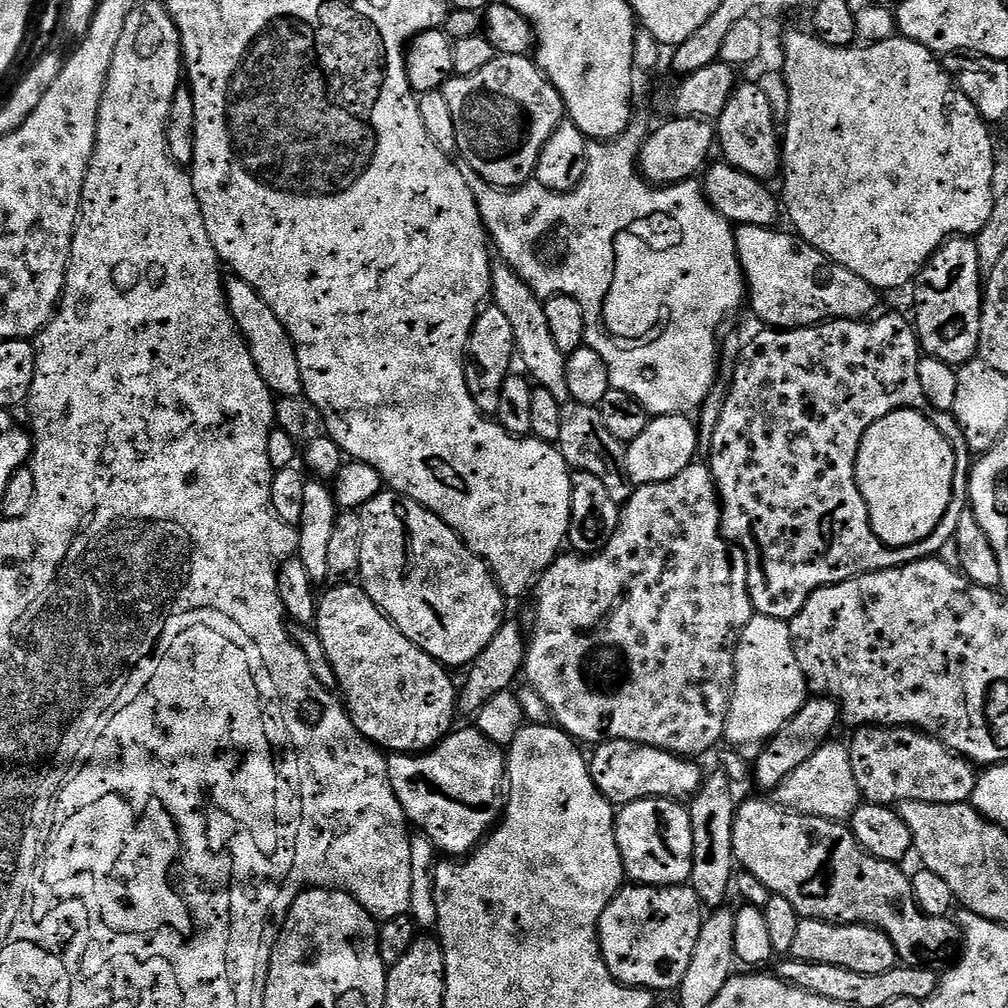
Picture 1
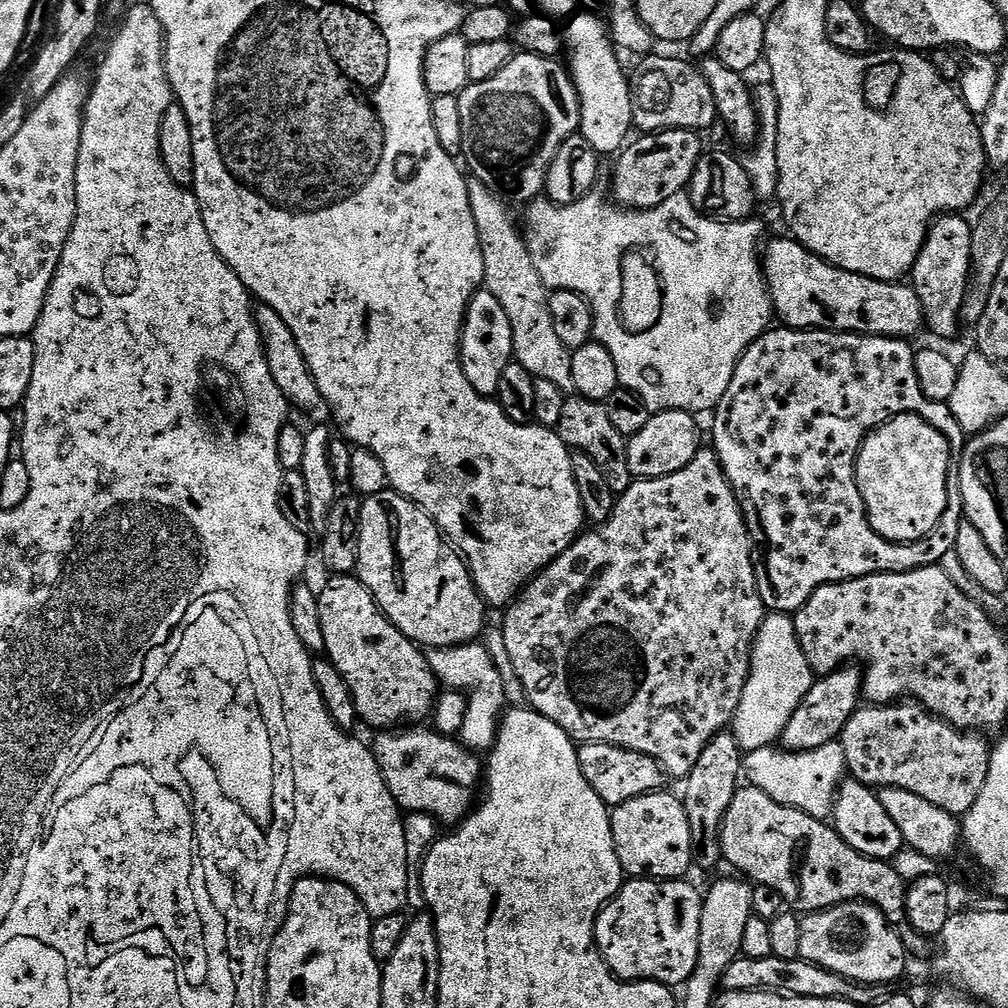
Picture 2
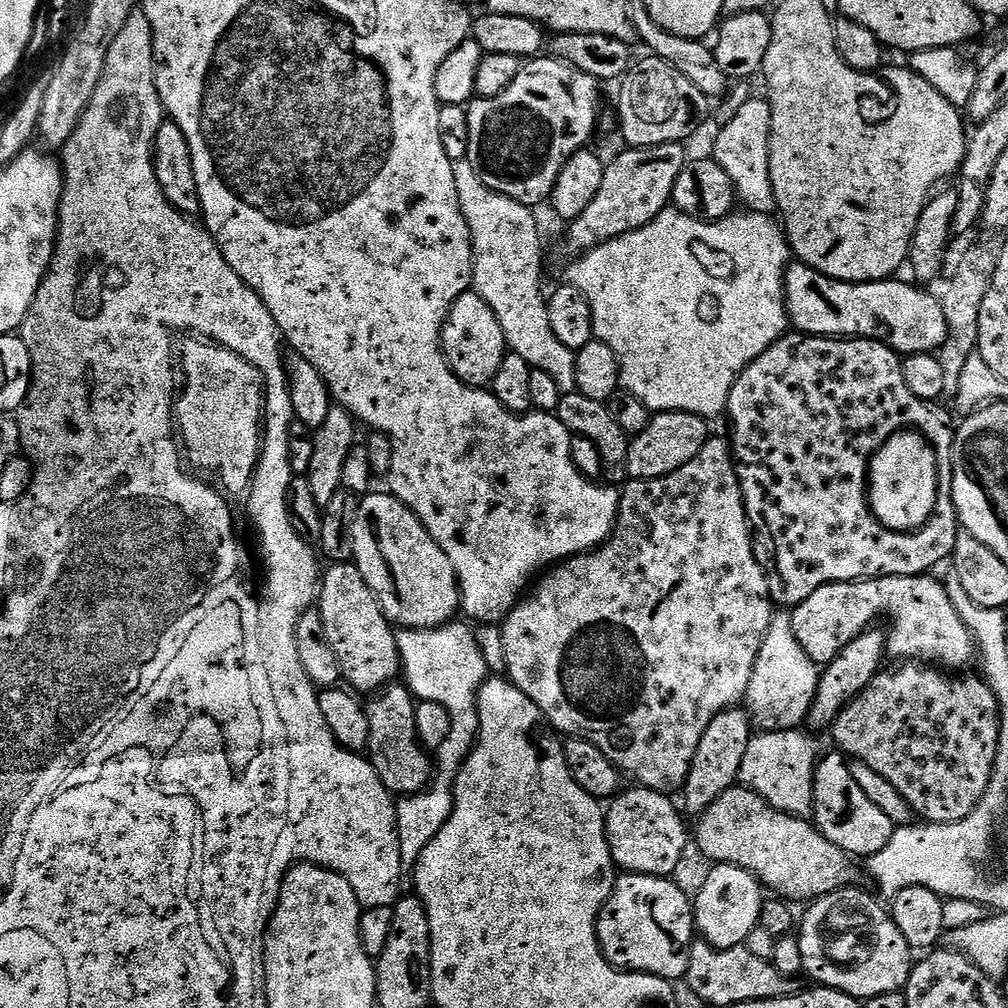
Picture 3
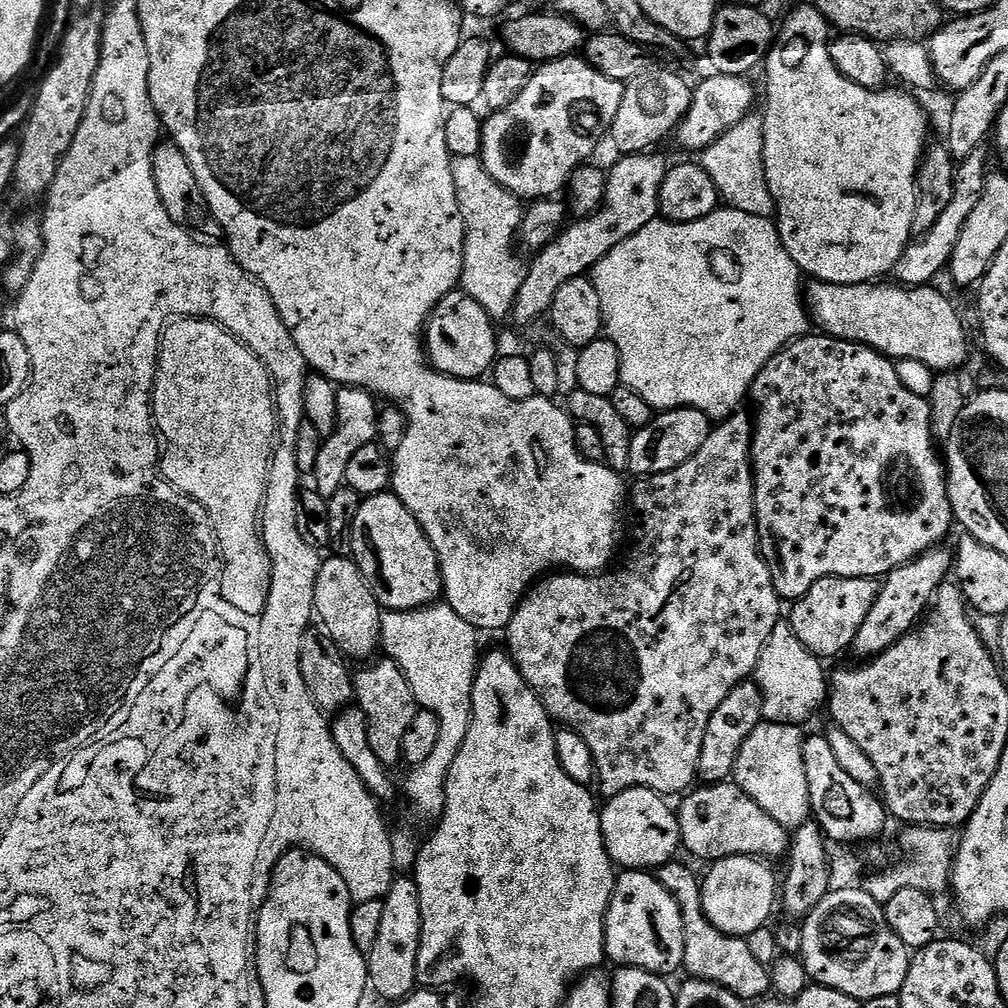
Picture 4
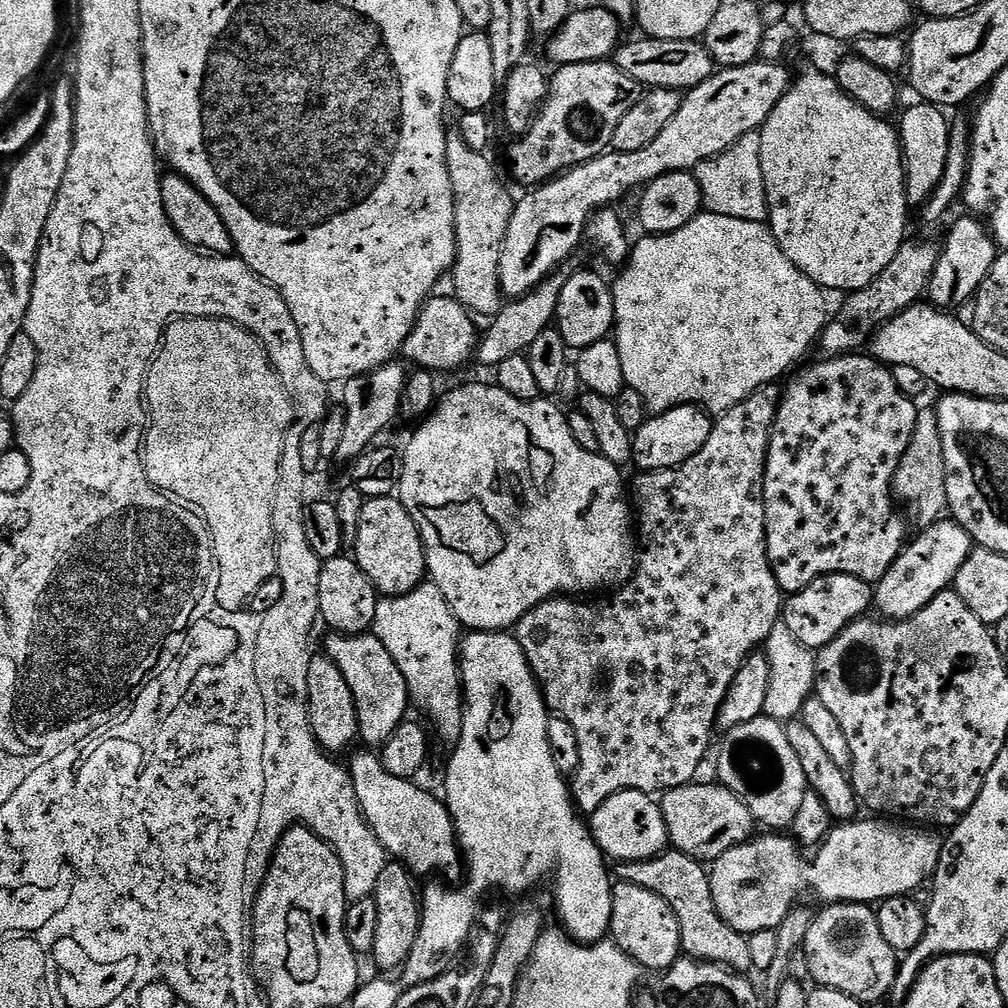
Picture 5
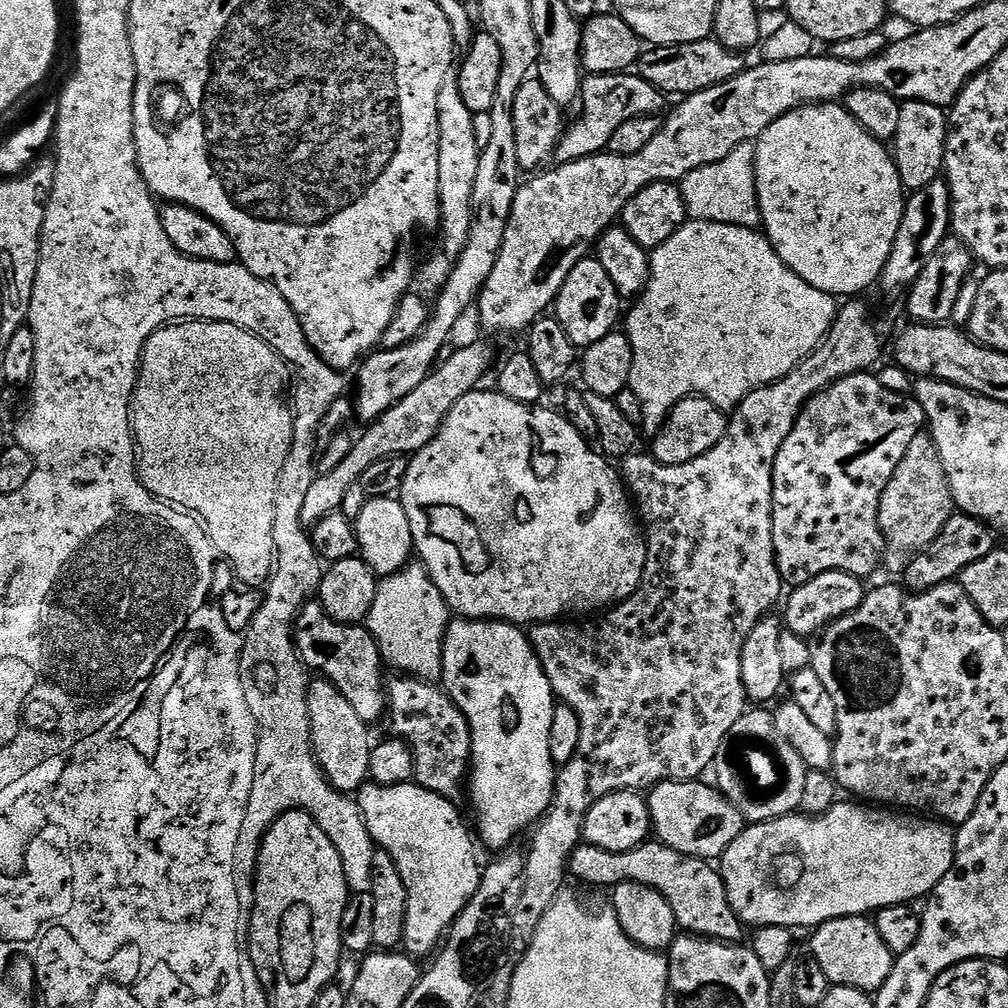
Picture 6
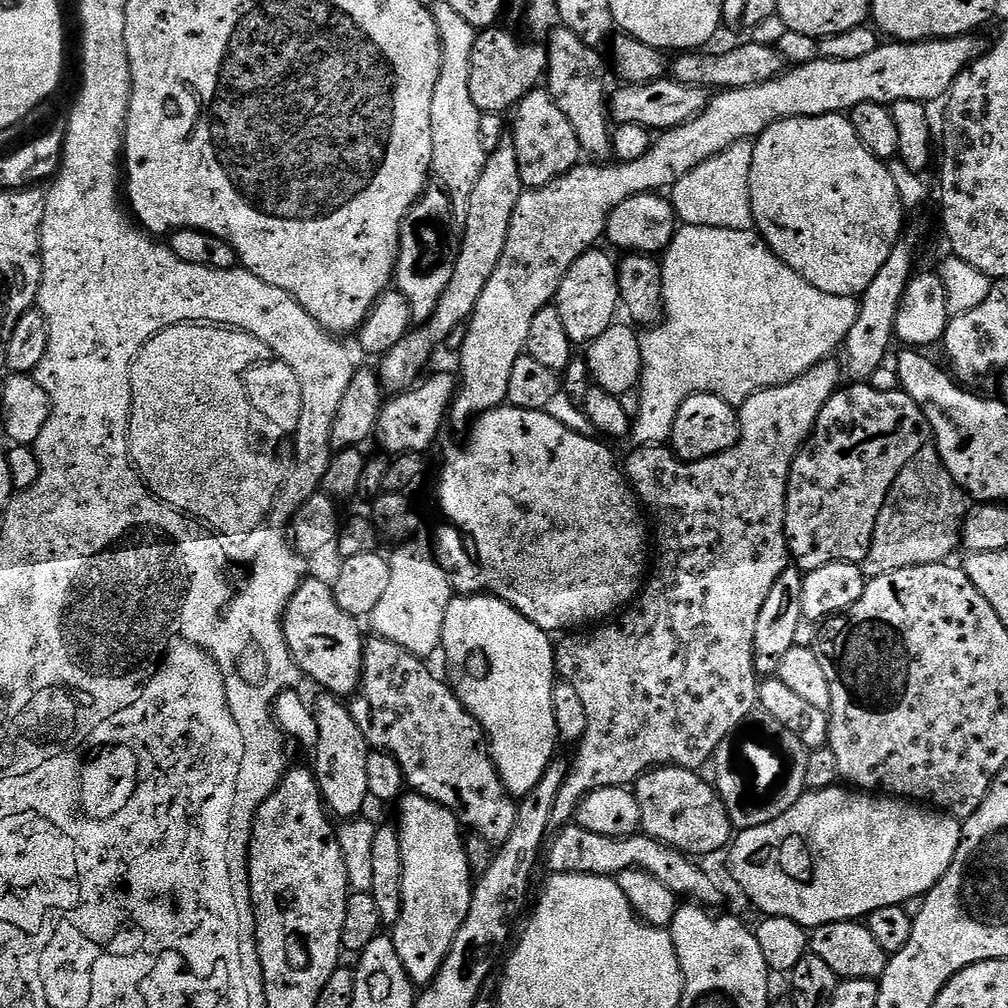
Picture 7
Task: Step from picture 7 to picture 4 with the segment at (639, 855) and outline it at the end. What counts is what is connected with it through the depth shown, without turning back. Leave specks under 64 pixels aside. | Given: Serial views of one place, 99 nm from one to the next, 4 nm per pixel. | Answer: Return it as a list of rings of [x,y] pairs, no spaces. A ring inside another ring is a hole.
[[[681,862],[663,864],[655,869],[654,875],[657,880],[670,890],[670,894],[678,902],[682,910],[682,922],[686,934],[686,950],[684,951],[683,971],[691,979],[714,982],[730,994],[745,1002],[759,1002],[772,992],[772,973],[769,965],[758,962],[754,953],[750,950],[747,939],[742,936],[731,936],[722,930],[718,930],[706,918],[706,910],[702,906],[702,880],[695,876],[686,865]]]

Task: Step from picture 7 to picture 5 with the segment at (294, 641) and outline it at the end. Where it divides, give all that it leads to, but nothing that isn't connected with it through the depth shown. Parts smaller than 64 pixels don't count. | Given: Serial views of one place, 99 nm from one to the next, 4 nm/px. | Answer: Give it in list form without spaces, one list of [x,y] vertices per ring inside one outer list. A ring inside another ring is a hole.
[[[332,634],[329,637],[323,651],[336,663],[338,670],[342,670],[346,683],[350,685],[350,694],[354,694],[360,723],[359,739],[365,740],[368,743],[365,745],[368,746],[383,746],[390,738],[390,734],[394,734],[394,730],[398,730],[398,726],[404,723],[409,715],[410,697],[406,678],[402,678],[402,670],[398,670],[394,658],[390,658],[386,646],[378,642],[375,634],[359,636]]]

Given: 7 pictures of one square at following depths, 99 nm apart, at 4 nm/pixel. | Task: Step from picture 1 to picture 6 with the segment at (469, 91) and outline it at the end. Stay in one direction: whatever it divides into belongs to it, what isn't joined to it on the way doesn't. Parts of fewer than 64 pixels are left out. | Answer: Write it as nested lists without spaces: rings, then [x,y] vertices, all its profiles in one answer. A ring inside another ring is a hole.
[[[619,72],[618,74],[585,75],[584,85],[580,88],[580,117],[567,125],[560,144],[556,147],[555,159],[561,164],[569,164],[587,156],[603,153],[608,147],[610,138],[614,138],[614,130],[622,126],[630,118],[639,116],[655,116],[663,113],[665,93],[646,82],[639,74]]]

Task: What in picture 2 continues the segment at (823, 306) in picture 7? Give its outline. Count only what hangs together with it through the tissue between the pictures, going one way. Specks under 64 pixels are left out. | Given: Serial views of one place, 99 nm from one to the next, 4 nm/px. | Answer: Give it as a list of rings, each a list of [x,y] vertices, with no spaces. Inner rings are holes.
[[[593,190],[587,192],[587,194],[578,202],[561,205],[553,204],[552,201],[547,198],[541,198],[533,200],[531,204],[523,209],[524,224],[522,220],[522,231],[524,234],[524,241],[526,242],[526,250],[530,250],[530,259],[534,261],[534,267],[538,270],[538,278],[542,278],[542,282],[550,290],[570,290],[571,292],[577,292],[579,296],[584,296],[588,300],[588,305],[592,311],[592,317],[594,318],[592,335],[595,343],[606,346],[606,350],[610,350],[610,358],[614,358],[614,366],[618,366],[618,378],[620,379],[621,385],[627,388],[628,391],[633,392],[633,394],[645,404],[649,412],[653,414],[658,412],[690,412],[693,414],[701,414],[700,412],[711,413],[718,406],[718,402],[722,402],[722,394],[726,394],[726,386],[730,386],[730,378],[734,378],[734,370],[738,366],[738,362],[742,358],[744,351],[749,348],[761,334],[769,331],[770,325],[773,323],[771,320],[774,320],[772,295],[768,293],[768,283],[764,280],[764,269],[762,267],[762,241],[765,239],[764,228],[756,221],[756,218],[725,222],[723,220],[714,220],[710,216],[704,216],[696,207],[694,207],[694,205],[692,205],[692,199],[688,197],[687,191],[674,194],[674,198],[666,198],[666,202],[662,202],[662,206],[658,206],[657,208],[642,208],[639,210],[622,208],[619,204],[609,199],[605,193],[604,196],[600,193],[600,190]]]

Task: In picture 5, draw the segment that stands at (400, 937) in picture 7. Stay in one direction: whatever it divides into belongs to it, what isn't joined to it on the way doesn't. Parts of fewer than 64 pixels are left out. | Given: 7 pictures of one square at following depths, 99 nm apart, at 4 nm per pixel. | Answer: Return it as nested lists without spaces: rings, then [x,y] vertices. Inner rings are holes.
[[[372,750],[364,751],[368,752],[353,751],[351,753],[351,756],[353,755],[352,761],[347,761],[346,771],[348,775],[352,777],[352,781],[354,782],[354,794],[358,794],[358,802],[360,803],[362,814],[366,818],[366,822],[368,823],[368,825],[370,825],[370,827],[372,827],[372,829],[374,830],[374,834],[378,838],[378,842],[382,842],[385,853],[387,853],[387,855],[391,857],[393,861],[403,864],[404,867],[412,873],[413,877],[416,878],[420,878],[420,876],[428,876],[431,874],[431,872],[448,872],[452,867],[455,866],[456,863],[459,862],[459,860],[461,863],[462,853],[458,843],[456,827],[454,826],[454,822],[452,821],[451,814],[448,813],[448,805],[444,803],[443,799],[441,799],[439,795],[431,796],[431,794],[428,793],[426,789],[419,788],[419,783],[413,782],[411,780],[403,780],[402,778],[394,778],[394,774],[386,774],[386,766],[382,766],[379,755],[377,755],[377,753]]]

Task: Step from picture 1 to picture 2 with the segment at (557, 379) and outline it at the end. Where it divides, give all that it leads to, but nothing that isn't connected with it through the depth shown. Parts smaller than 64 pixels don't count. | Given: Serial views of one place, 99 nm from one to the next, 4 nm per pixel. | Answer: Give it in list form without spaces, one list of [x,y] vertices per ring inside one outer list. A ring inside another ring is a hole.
[[[469,179],[468,193],[474,226],[478,226],[478,242],[482,246],[483,287],[498,298],[502,310],[506,310],[506,318],[510,318],[510,330],[514,330],[512,355],[515,363],[525,368],[533,378],[551,382],[565,394],[575,393],[574,374],[570,371],[572,352],[558,339],[554,330],[554,318],[550,318],[548,305],[550,289],[544,285],[542,278],[538,278],[538,270],[530,259],[530,250],[526,250],[523,231],[517,221],[516,224],[512,221],[509,205],[482,181]]]

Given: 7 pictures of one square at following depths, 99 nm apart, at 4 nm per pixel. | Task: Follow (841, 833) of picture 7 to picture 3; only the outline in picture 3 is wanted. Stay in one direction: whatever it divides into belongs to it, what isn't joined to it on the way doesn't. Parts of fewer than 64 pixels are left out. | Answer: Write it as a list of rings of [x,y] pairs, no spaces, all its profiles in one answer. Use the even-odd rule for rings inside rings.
[[[716,864],[704,880],[700,893],[694,896],[697,933],[713,948],[738,948],[747,941],[750,930],[760,923],[760,911],[766,899],[759,880],[733,864]]]

